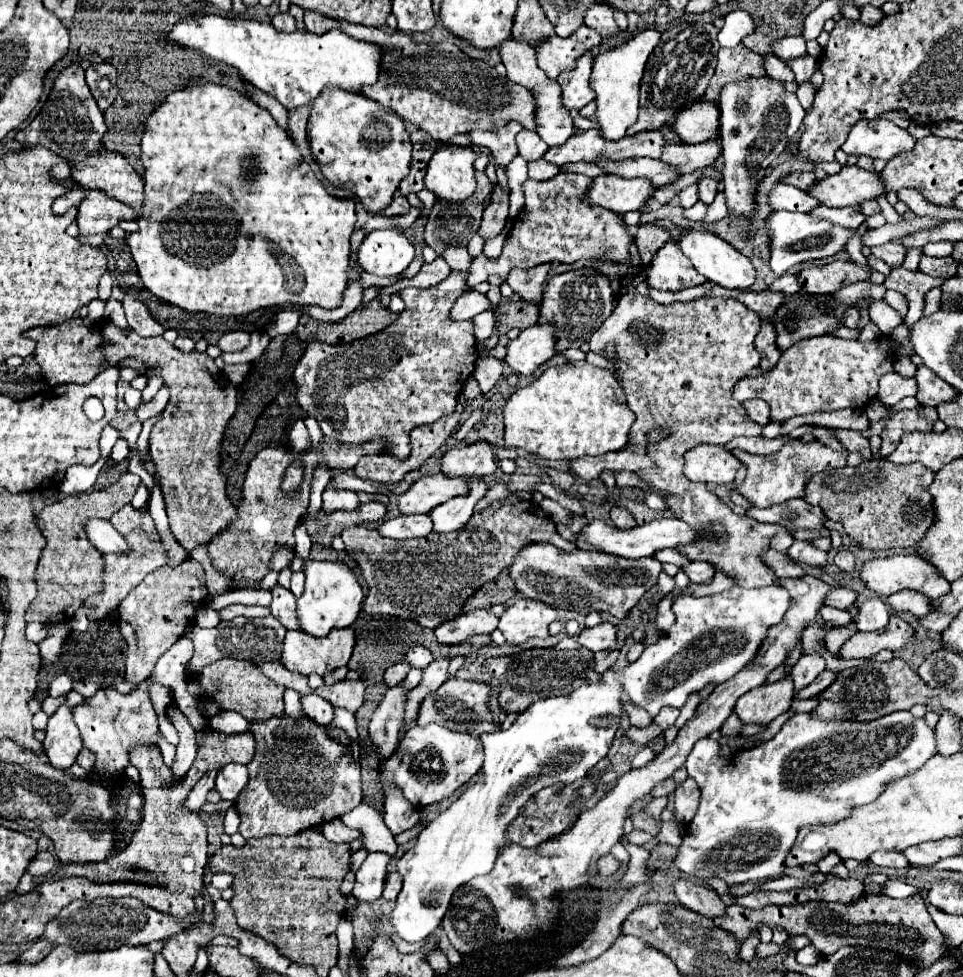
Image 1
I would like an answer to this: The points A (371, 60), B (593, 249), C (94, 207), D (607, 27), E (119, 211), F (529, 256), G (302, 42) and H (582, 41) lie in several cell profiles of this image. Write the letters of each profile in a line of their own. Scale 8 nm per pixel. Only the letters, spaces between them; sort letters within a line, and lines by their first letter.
A G
B F
C E
D
H

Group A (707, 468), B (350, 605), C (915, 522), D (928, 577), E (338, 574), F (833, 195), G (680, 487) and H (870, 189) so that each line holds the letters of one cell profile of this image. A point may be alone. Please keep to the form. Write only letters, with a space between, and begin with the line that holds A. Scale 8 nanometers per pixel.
A
B E
C
D
F H
G

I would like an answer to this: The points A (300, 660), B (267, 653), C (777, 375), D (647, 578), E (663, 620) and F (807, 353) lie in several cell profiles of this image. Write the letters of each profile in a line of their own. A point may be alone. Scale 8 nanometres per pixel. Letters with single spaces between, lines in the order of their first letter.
A
B
C F
D
E

